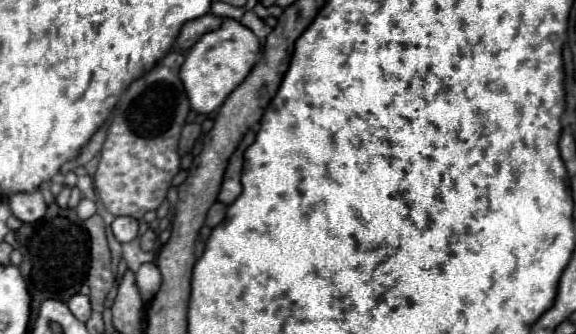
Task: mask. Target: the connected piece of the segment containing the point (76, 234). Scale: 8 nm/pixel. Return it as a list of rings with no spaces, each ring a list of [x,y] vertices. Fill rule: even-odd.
[[[56,202],[48,206],[46,216],[34,226],[22,224],[16,230],[16,240],[20,244],[20,252],[24,256],[20,270],[28,282],[32,294],[32,308],[36,310],[44,300],[54,298],[68,302],[76,292],[80,292],[82,280],[86,280],[86,270],[90,264],[90,240],[84,226],[70,222],[80,220],[72,208],[62,210]]]

